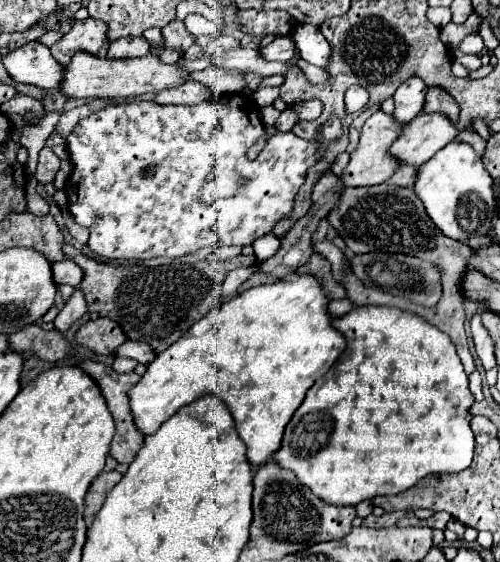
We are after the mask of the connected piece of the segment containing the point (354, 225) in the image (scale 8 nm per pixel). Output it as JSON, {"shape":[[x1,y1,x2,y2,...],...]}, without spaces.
{"shape":[[386,183,372,185,372,187,346,187,342,193,340,205,330,211,328,221,340,233,340,237,346,241,346,245,358,255,370,253,370,251,406,253,406,255,426,259,430,263,438,263,438,267,442,267,444,295,433,308,418,306,405,298,384,293,378,289,368,289,351,272,346,275,343,286,347,290,348,298,355,306,372,304,397,307,420,315,430,325,444,331,452,339,452,343,456,345,458,357,462,359,466,373,472,373,474,371,474,359,472,359,466,331,464,331,464,319,466,319,464,303,468,299,462,291,462,279,470,267,468,261,474,257,474,251,466,243,454,241,454,239,442,235,442,231,438,231,438,227,434,227,434,223,426,215,422,201,408,187,392,189,392,187,386,187]]}

